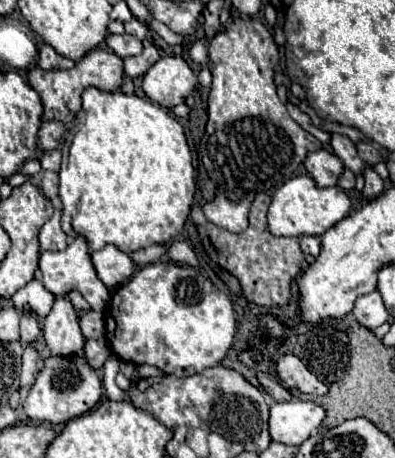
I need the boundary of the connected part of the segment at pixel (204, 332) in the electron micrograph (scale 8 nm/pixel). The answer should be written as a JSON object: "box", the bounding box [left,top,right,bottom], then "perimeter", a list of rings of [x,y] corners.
{"box":[106,263,236,377],"perimeter":[[[152,263],[142,267],[126,285],[118,287],[106,311],[106,339],[116,357],[134,365],[154,365],[176,377],[190,377],[206,367],[218,365],[234,343],[236,317],[228,295],[212,285],[190,265]]]}

